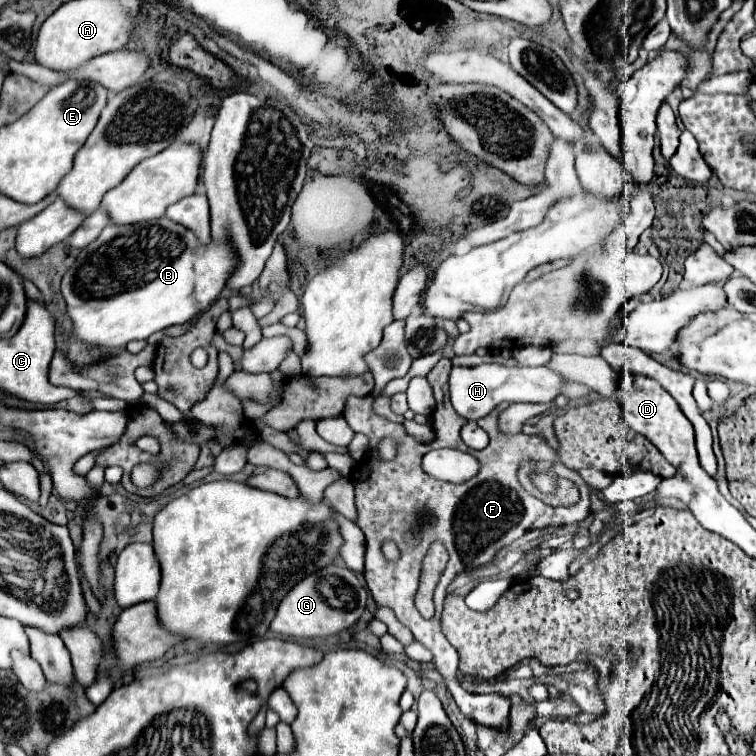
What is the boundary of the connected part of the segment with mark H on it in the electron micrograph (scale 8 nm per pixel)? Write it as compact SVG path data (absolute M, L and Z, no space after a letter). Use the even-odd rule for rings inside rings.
M483 363L475 367L453 367L449 377L449 393L455 411L467 421L477 421L493 411L499 403L547 403L553 401L567 379L549 367L507 367L499 363Z

